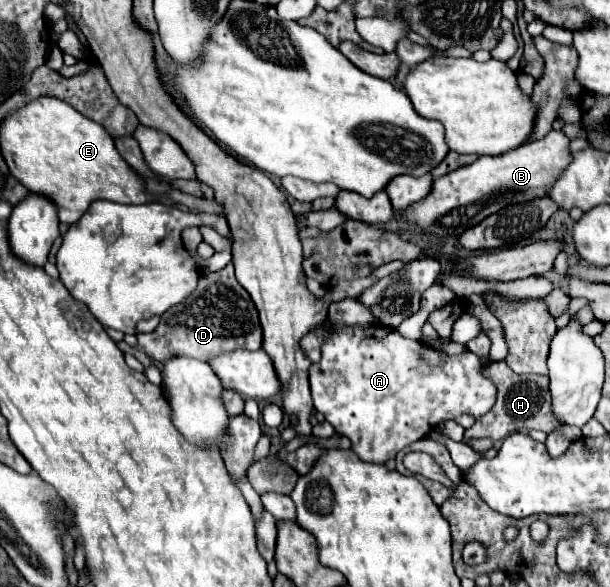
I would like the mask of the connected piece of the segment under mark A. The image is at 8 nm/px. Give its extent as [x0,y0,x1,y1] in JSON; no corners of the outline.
[308,318,496,464]

